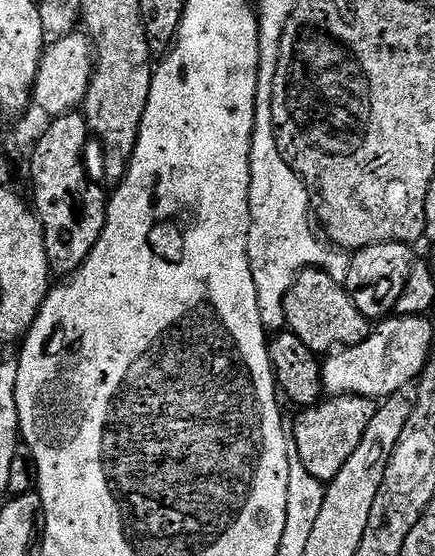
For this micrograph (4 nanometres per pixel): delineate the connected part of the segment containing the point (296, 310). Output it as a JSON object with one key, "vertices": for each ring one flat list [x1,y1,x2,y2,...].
{"vertices":[[321,268,303,270,299,274,286,297,284,312,288,330,317,356,329,355,339,348,359,346,372,329,371,319,360,313,356,304,352,304,345,285,332,280,332,276,325,274]]}

